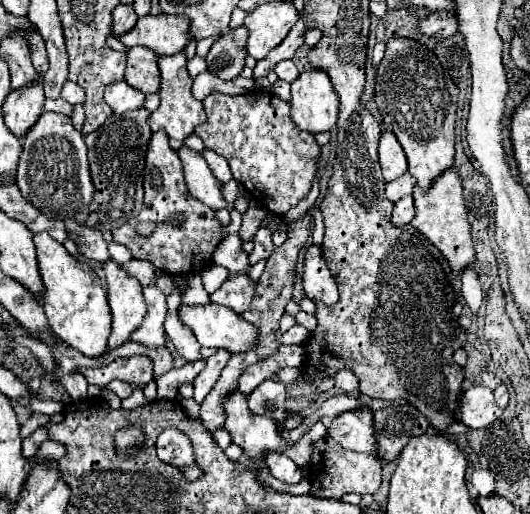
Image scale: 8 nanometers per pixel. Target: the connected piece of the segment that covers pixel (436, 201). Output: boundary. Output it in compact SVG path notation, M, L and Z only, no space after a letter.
M447 169L437 181L433 181L433 189L425 193L423 189L413 189L413 199L415 199L415 211L417 215L413 217L411 225L421 231L449 261L453 271L461 271L467 265L475 263L475 249L471 241L471 225L467 219L467 207L465 207L465 197L463 197L463 183L459 173L453 169Z

